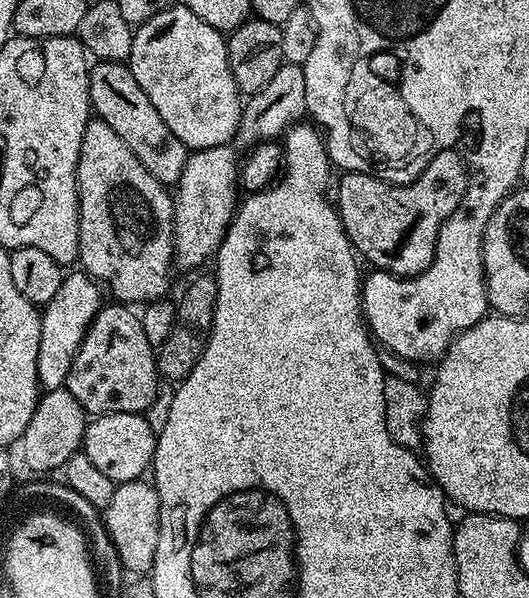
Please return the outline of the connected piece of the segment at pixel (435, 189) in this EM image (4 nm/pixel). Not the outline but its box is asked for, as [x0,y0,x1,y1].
[334,148,470,276]

